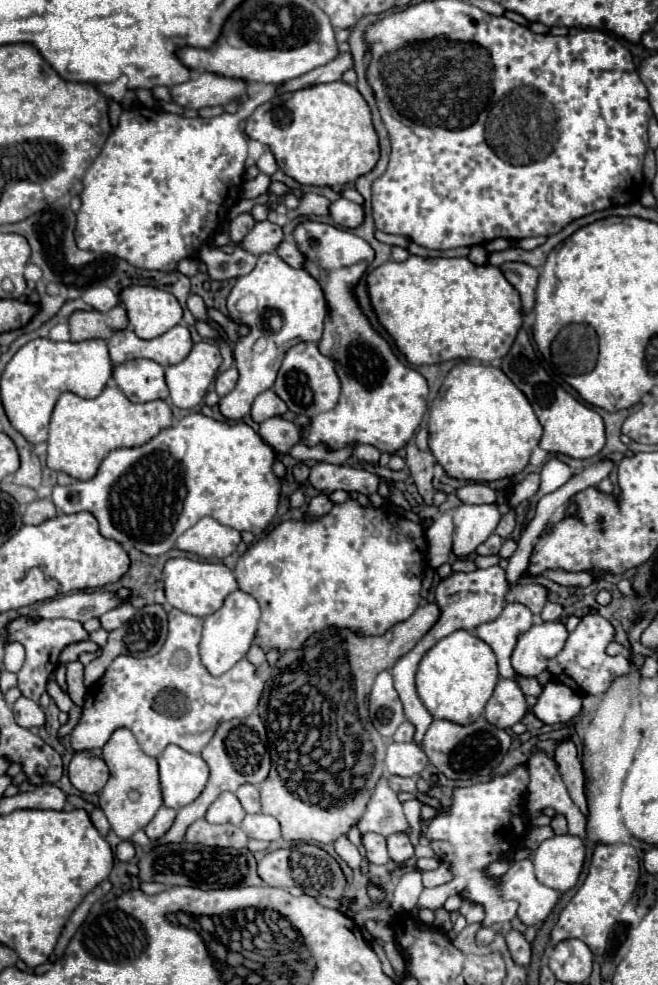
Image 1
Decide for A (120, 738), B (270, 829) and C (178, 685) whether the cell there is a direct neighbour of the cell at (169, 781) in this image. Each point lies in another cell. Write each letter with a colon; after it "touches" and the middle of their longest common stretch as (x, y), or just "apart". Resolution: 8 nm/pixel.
A: touches (159, 782)
B: apart
C: touches (177, 746)

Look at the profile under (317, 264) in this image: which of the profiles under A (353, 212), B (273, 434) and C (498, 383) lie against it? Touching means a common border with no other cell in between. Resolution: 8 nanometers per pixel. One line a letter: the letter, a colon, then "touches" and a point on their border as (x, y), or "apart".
A: touches (342, 227)
B: touches (300, 434)
C: touches (427, 409)

